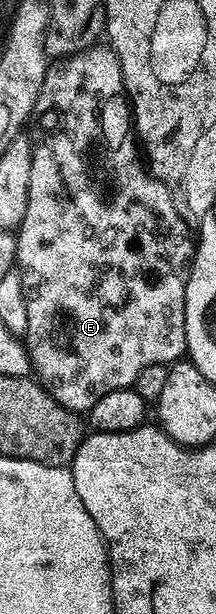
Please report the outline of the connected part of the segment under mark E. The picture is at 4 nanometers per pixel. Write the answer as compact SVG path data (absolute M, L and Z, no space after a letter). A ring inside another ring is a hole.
M95 45L87 47L85 51L75 55L68 55L64 59L53 60L46 69L40 99L43 104L46 102L51 108L55 105L62 105L64 109L68 109L68 113L72 113L70 129L72 129L76 141L82 141L82 153L84 153L84 159L88 159L88 169L90 171L88 171L88 175L62 173L66 169L60 169L60 161L56 159L56 155L60 155L60 151L58 153L52 151L56 147L50 147L52 155L48 153L48 157L35 157L35 155L31 157L28 209L27 213L24 214L24 221L16 229L17 262L27 272L30 270L38 278L38 284L34 287L34 295L32 291L32 294L26 300L24 346L30 357L30 366L33 374L37 376L42 386L49 391L50 396L61 407L67 407L69 411L89 413L92 405L96 405L96 401L100 401L100 397L133 385L140 373L140 369L144 369L150 363L170 365L183 358L186 351L186 276L196 250L196 239L193 234L190 236L190 227L186 224L187 216L183 214L180 207L180 212L178 212L178 207L174 204L173 197L170 196L171 188L163 183L161 179L154 178L140 158L140 147L136 142L136 131L132 126L132 108L128 102L126 87L122 84L120 61L116 57L114 50L106 45ZM66 183L68 183L68 197L58 197L60 193L64 193L64 185Z

